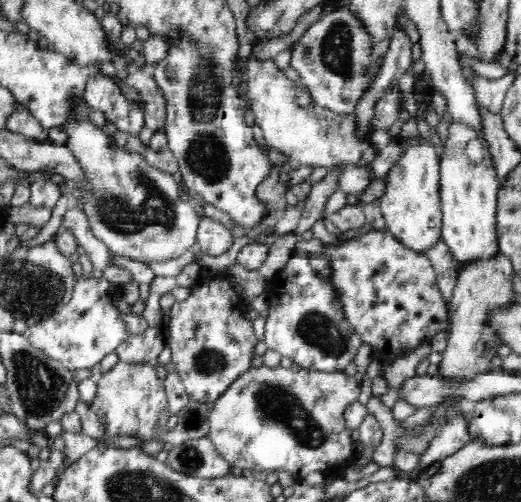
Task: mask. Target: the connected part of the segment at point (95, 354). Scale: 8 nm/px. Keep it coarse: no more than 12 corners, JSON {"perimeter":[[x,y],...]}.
{"perimeter":[[83,278],[68,304],[29,326],[34,348],[91,369],[129,333],[120,287]]}

